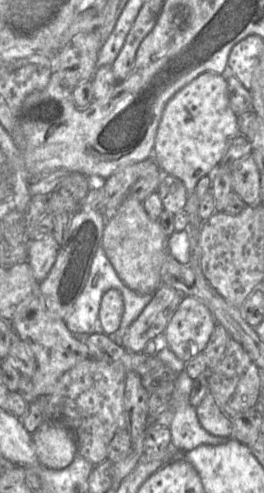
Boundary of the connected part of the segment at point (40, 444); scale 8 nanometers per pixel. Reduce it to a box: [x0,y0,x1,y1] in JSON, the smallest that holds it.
[32,420,77,470]

